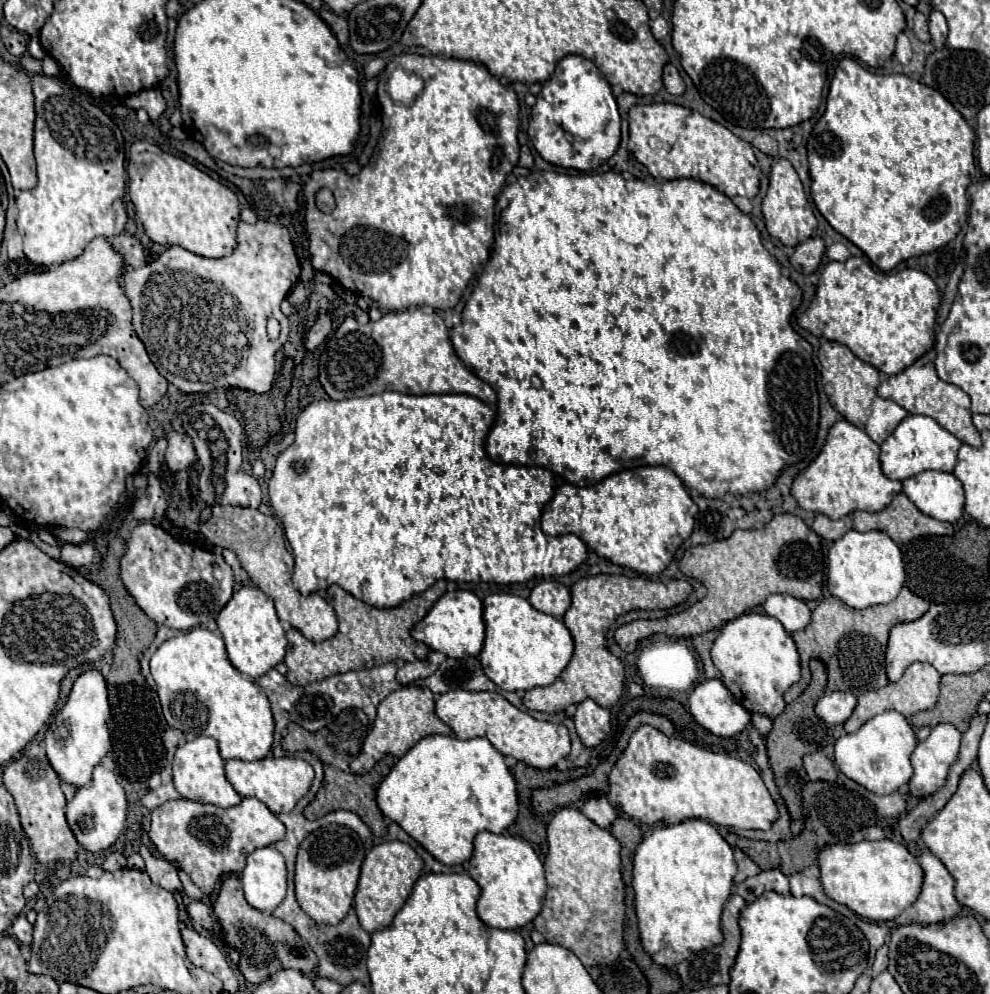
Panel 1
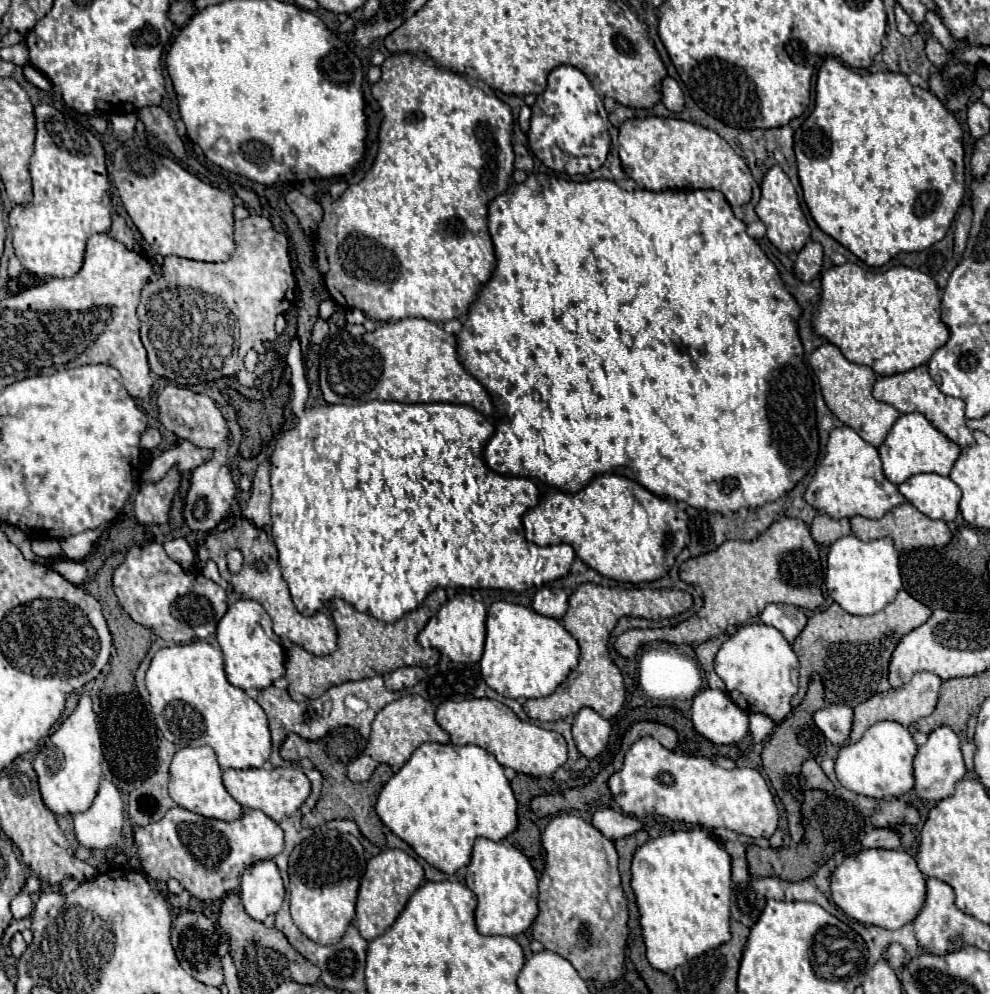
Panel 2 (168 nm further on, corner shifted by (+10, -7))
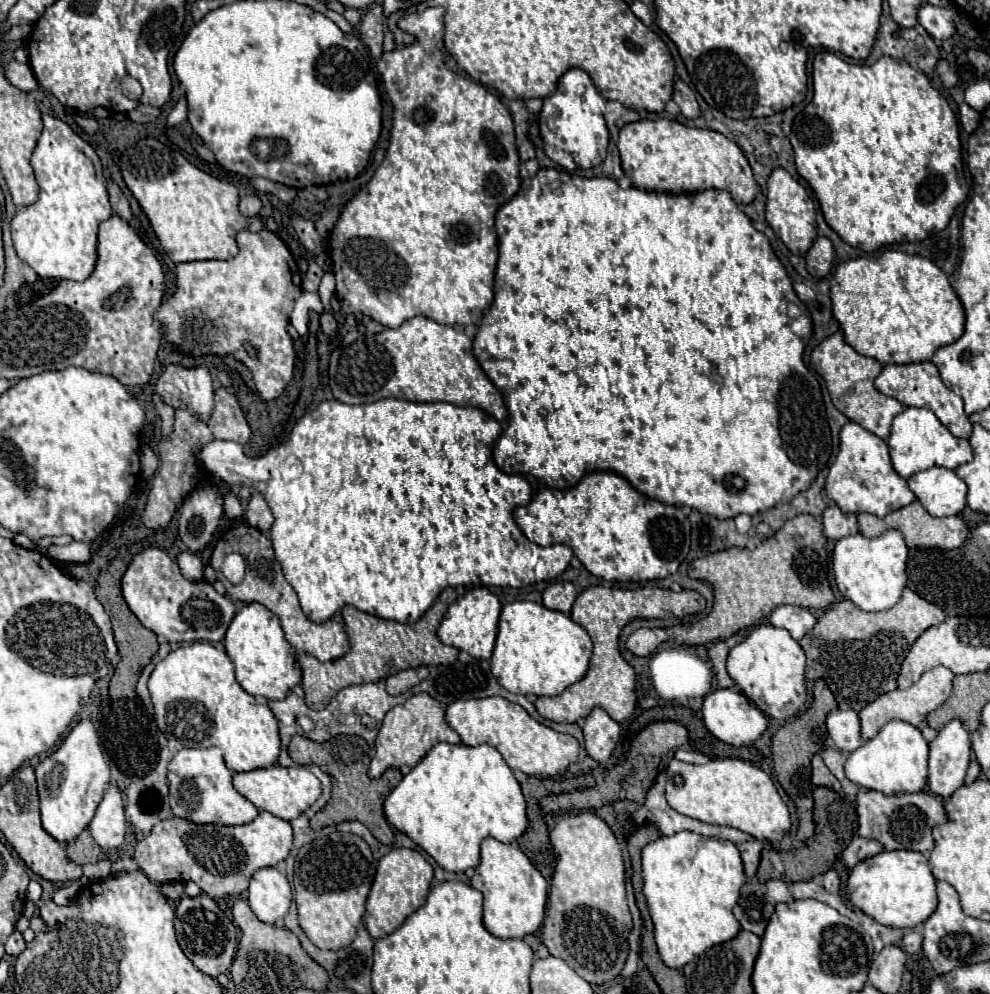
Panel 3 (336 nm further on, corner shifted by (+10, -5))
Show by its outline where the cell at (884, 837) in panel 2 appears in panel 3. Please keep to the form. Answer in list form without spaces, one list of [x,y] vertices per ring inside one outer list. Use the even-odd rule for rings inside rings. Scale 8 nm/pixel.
[[[855,836],[851,840],[851,844],[843,850],[843,862],[847,864],[847,868],[853,868],[857,862],[861,862],[865,858],[871,858],[879,852],[883,852],[883,846],[879,842],[867,840],[863,836]]]

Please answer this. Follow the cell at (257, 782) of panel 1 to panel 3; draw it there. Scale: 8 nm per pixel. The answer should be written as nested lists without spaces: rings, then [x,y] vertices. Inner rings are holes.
[[[271,766],[271,768],[251,770],[251,772],[237,772],[237,774],[233,774],[233,786],[257,810],[271,812],[273,816],[277,816],[281,820],[293,820],[293,818],[297,818],[321,794],[321,782],[309,770],[305,770],[303,766],[295,766],[295,768]]]

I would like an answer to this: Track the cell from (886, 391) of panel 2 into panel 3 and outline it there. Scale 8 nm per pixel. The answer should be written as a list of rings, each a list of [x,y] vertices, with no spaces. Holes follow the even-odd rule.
[[[917,362],[917,364],[889,364],[883,368],[883,372],[875,378],[875,388],[881,394],[887,394],[895,400],[899,400],[903,406],[919,406],[929,408],[935,412],[935,416],[941,420],[941,424],[957,438],[969,438],[971,436],[971,422],[967,414],[963,412],[963,398],[959,394],[953,394],[943,382],[937,372],[937,368],[931,362]]]

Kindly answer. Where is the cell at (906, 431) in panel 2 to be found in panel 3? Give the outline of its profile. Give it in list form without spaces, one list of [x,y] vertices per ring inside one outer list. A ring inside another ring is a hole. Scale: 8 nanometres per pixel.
[[[905,408],[891,426],[891,436],[887,440],[889,444],[889,454],[891,454],[891,464],[893,470],[901,478],[909,478],[921,470],[933,468],[933,466],[943,466],[949,470],[955,470],[957,466],[971,462],[973,452],[969,446],[969,440],[955,438],[941,422],[939,418],[927,410],[927,408]]]

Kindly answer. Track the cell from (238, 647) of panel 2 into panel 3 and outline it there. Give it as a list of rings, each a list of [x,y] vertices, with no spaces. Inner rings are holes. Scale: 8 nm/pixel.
[[[247,604],[233,616],[223,638],[223,646],[235,666],[235,678],[239,686],[251,696],[281,700],[295,684],[301,682],[301,668],[297,664],[295,650],[285,640],[279,618],[263,604]]]

